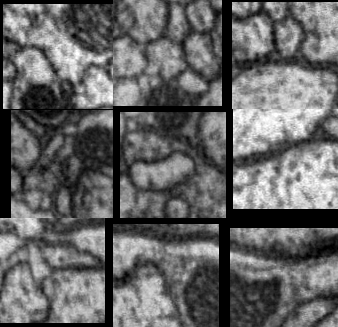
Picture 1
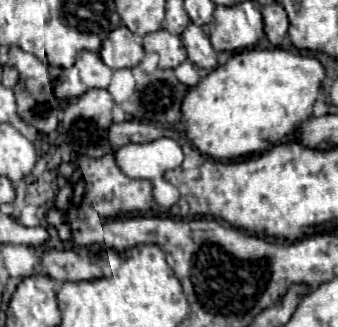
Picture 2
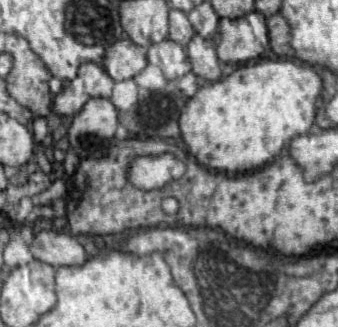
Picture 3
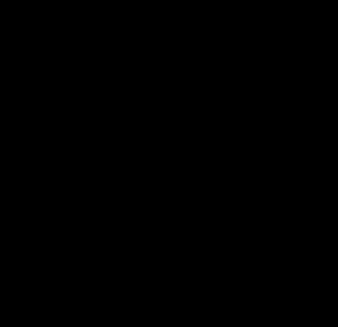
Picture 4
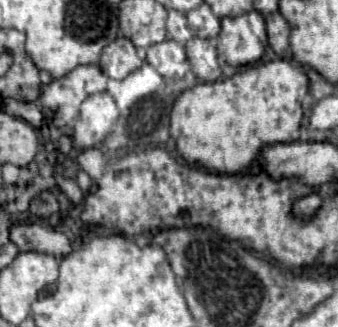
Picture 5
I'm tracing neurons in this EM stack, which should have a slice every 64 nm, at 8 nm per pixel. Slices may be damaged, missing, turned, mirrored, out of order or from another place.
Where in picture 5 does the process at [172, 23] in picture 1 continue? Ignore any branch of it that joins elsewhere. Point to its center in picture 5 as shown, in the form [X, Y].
[178, 27]

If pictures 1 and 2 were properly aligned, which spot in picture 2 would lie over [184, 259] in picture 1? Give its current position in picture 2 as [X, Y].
[186, 242]

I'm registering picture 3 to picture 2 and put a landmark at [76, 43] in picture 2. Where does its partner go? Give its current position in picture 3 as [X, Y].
[81, 55]

